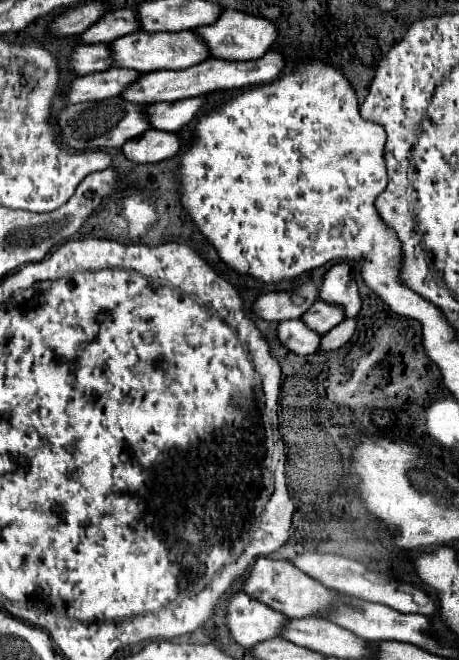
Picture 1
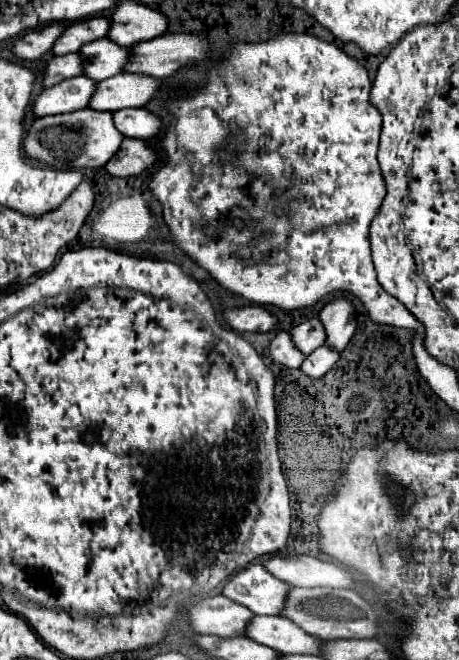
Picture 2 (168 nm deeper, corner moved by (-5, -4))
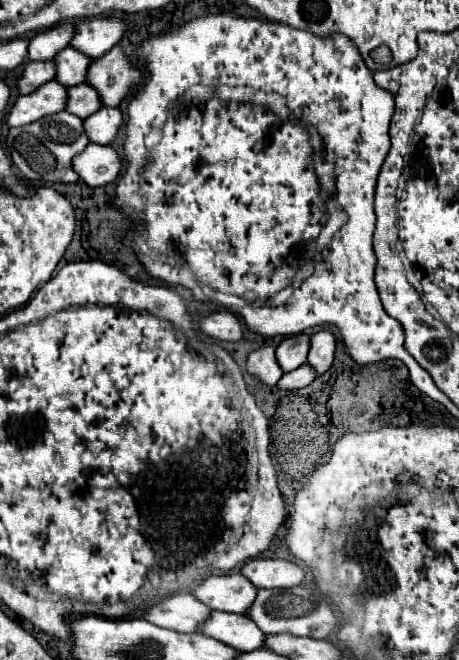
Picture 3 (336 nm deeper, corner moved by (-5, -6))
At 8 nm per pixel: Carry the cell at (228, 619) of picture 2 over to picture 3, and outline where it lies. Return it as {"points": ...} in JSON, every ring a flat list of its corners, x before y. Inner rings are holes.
{"points":[[178,593,148,607,142,617,164,629,192,633,208,619,210,611,210,607,194,599,190,593]]}

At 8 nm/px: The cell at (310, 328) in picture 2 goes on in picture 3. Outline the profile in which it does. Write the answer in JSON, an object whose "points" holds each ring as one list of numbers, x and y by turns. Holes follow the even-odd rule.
{"points":[[296,335,282,339,282,343,276,347,276,359,284,373,294,371,296,367,306,363,306,355,310,349,310,337,308,335]]}

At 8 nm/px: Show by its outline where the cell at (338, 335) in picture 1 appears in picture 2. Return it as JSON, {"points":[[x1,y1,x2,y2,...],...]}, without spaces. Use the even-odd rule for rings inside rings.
{"points":[[326,345,318,347,314,353,310,353,306,357,306,361,302,363,302,371,308,375,308,377,322,377,324,373,328,373,334,363,340,359,340,353,334,353,332,349,326,349]]}

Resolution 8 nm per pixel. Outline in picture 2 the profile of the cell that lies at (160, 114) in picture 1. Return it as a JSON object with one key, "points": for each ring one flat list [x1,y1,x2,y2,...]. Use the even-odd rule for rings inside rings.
{"points":[[120,109,114,113,114,123,126,137,152,141,162,131,162,119,146,109]]}

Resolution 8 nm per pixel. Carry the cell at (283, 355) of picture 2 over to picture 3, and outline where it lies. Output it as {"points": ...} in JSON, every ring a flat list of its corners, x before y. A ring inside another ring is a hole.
{"points":[[264,345,258,351,250,353,248,361,246,361,246,369,254,379,258,379,260,383,264,383,268,387,276,385,278,379,282,377,282,369,276,363,274,347,270,347,270,345]]}

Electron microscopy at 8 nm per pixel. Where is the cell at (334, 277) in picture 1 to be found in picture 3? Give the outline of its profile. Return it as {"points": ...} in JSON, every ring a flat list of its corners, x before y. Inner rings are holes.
{"points":[[320,331,310,337,310,351,308,351,308,365,314,367,316,375,322,375,330,369,334,361,336,339,330,331]]}

